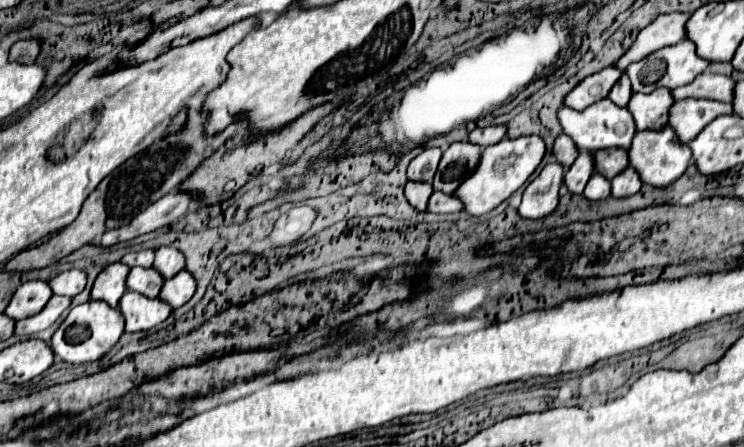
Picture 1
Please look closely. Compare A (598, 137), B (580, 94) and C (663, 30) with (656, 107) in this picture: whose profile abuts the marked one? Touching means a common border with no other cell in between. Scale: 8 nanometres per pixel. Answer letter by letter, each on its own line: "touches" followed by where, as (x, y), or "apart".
A: touches (633, 118)
B: apart
C: apart

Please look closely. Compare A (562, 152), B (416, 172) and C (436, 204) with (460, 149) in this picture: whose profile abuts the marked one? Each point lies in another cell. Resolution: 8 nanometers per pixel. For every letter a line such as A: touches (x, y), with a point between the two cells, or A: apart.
A: apart
B: touches (437, 167)
C: touches (444, 192)

